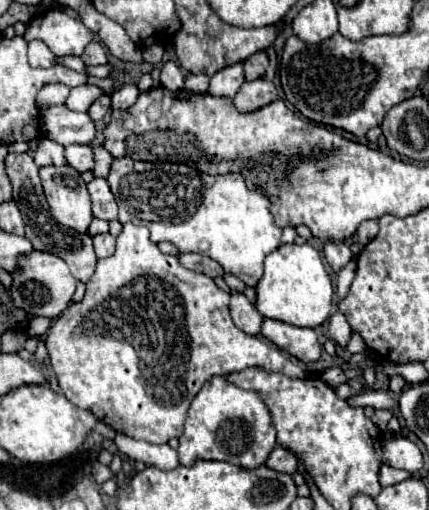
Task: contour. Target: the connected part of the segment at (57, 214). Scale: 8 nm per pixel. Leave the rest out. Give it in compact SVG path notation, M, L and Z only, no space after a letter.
M50 165L40 169L40 179L52 217L64 227L86 233L92 221L92 209L88 189L80 173L68 165Z

